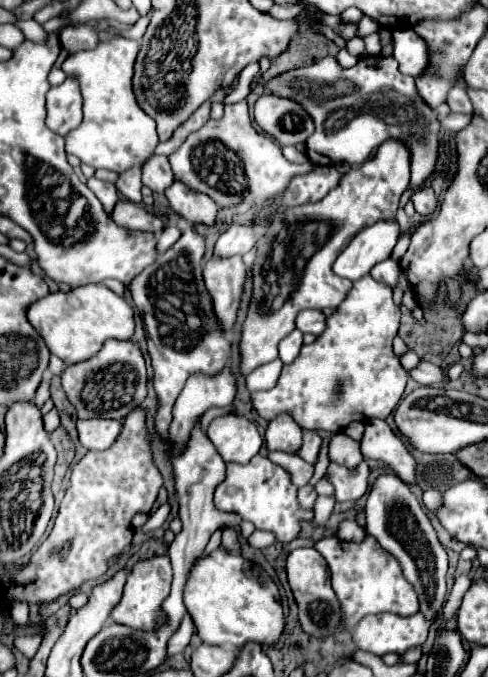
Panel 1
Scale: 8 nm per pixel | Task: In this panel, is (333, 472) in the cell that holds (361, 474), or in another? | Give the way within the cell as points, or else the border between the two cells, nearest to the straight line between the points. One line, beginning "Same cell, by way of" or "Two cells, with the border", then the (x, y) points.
Same cell, by way of (348, 481)

